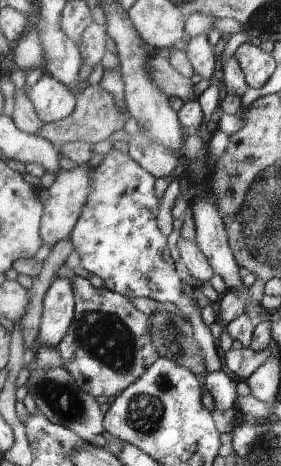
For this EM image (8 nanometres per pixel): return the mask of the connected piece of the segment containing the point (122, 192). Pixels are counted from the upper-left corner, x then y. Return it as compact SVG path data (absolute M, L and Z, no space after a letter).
M113 148L108 154L104 155L104 160L96 167L92 179L92 192L87 198L69 239L72 241L73 248L80 255L81 267L89 272L90 275L97 274L104 280L103 286L108 290L126 295L127 297L153 298L160 302L172 302L187 316L193 327L193 337L196 349L204 361L207 373L225 370L224 359L218 341L210 333L207 326L200 316L201 308L194 306L188 296L182 292L182 280L176 274L176 268L172 266L172 256L166 244L166 236L156 226L156 214L158 214L158 198L154 192L154 182L156 177L139 163L137 163L128 153L120 148Z

